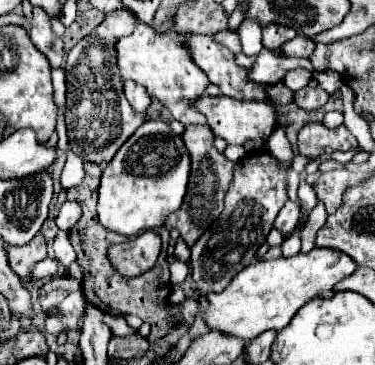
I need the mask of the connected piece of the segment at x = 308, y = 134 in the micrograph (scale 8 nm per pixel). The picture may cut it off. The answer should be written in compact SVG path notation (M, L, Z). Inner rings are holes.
M314 122L314 124L306 124L300 130L298 148L300 148L300 154L304 156L320 158L324 154L332 154L338 150L346 152L352 148L358 148L358 142L346 126L338 126L330 130L324 124Z

